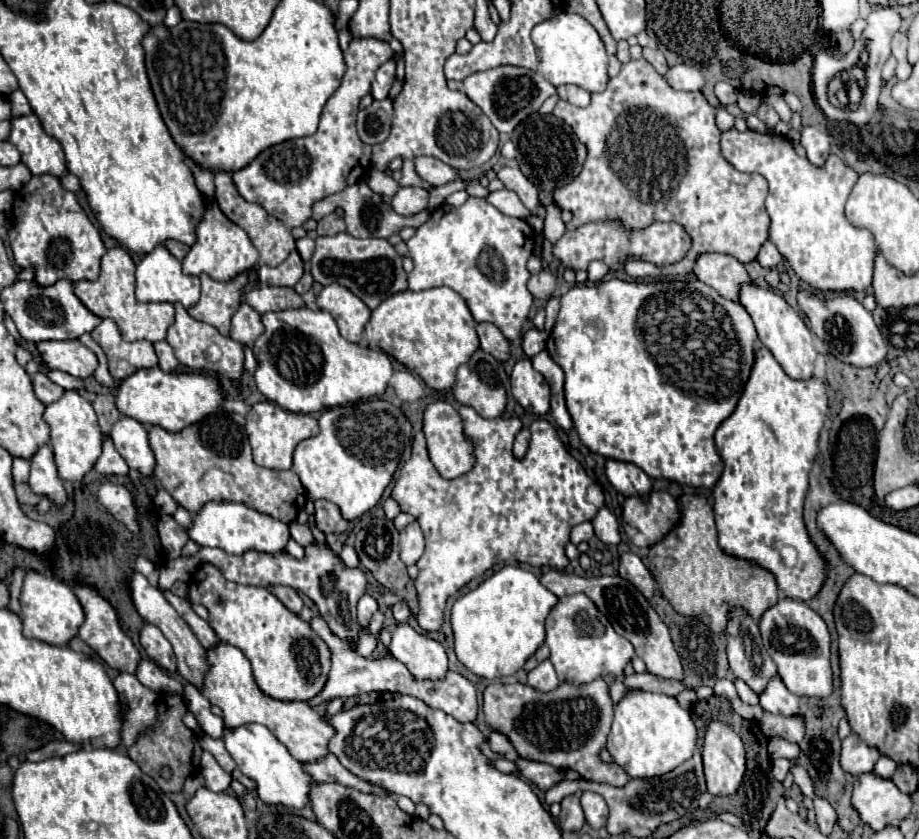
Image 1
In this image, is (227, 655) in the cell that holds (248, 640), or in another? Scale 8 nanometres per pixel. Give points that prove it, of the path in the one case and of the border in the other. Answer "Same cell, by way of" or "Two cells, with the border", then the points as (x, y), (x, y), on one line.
Two cells, with the border (219, 641), (235, 646), (244, 653), (244, 656), (248, 658), (252, 665), (254, 680), (258, 688), (266, 696), (286, 702), (300, 701)

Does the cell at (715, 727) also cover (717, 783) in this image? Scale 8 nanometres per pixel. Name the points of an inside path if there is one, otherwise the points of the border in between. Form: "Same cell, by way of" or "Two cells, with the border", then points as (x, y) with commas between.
Same cell, by way of (716, 755)

